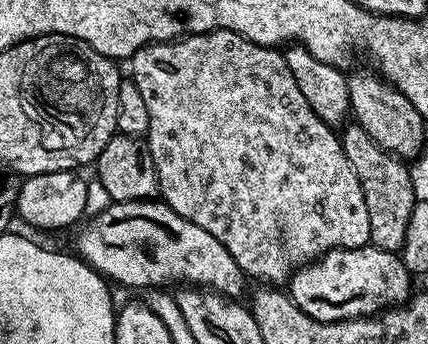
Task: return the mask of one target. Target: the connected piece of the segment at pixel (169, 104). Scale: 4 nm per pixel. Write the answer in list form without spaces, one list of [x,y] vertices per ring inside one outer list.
[[[228,30],[215,32],[201,32],[195,36],[183,36],[177,40],[168,40],[160,44],[149,44],[136,54],[129,57],[129,79],[134,81],[136,90],[144,98],[148,106],[148,130],[144,137],[147,148],[152,154],[152,162],[156,166],[158,191],[161,199],[180,218],[188,218],[188,222],[196,222],[232,258],[236,258],[236,266],[245,272],[251,281],[261,282],[266,286],[282,286],[290,277],[306,264],[312,264],[326,252],[333,248],[364,248],[370,244],[370,231],[368,230],[368,206],[364,206],[364,190],[360,190],[360,182],[356,178],[356,170],[352,170],[352,162],[342,149],[339,133],[330,128],[308,106],[308,98],[300,94],[300,86],[296,86],[296,78],[292,78],[292,70],[288,70],[285,55],[278,48],[265,48],[248,38]]]

